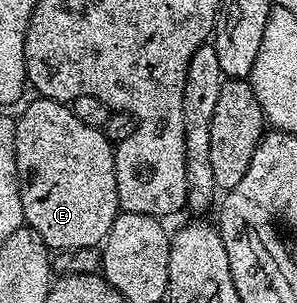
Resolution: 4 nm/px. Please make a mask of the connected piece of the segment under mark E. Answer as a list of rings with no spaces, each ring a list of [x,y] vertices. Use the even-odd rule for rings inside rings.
[[[41,96],[35,99],[35,102],[27,101],[21,107],[22,115],[16,118],[16,172],[25,225],[40,232],[40,240],[44,240],[44,244],[54,252],[101,247],[120,213],[114,167],[115,147],[102,130],[84,124],[84,120],[80,120],[65,101],[57,102]]]

